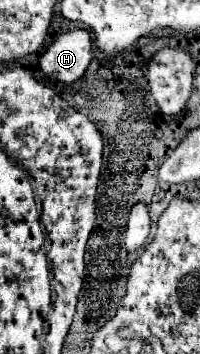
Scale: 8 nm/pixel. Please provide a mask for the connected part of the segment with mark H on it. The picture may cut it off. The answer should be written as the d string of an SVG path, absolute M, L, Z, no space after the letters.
M71 29L59 35L41 55L41 71L61 83L73 83L83 77L91 63L91 37L85 29Z

